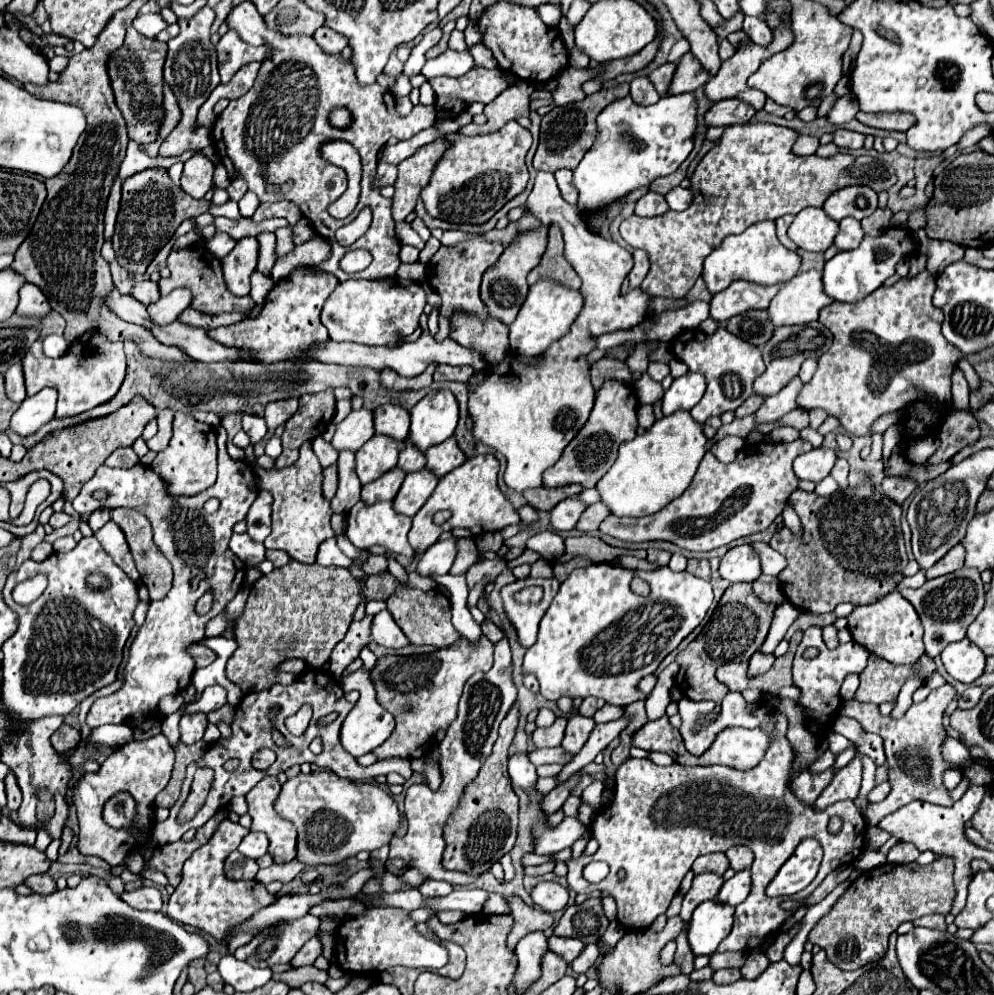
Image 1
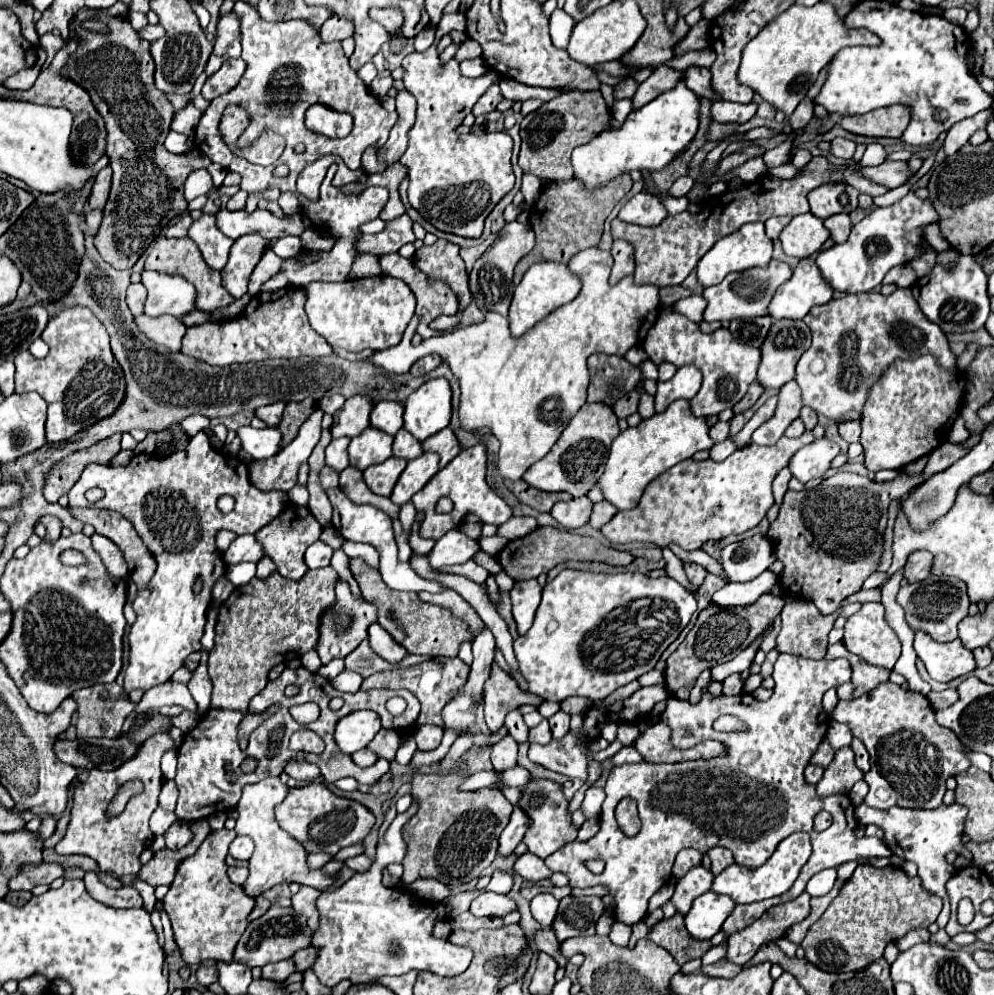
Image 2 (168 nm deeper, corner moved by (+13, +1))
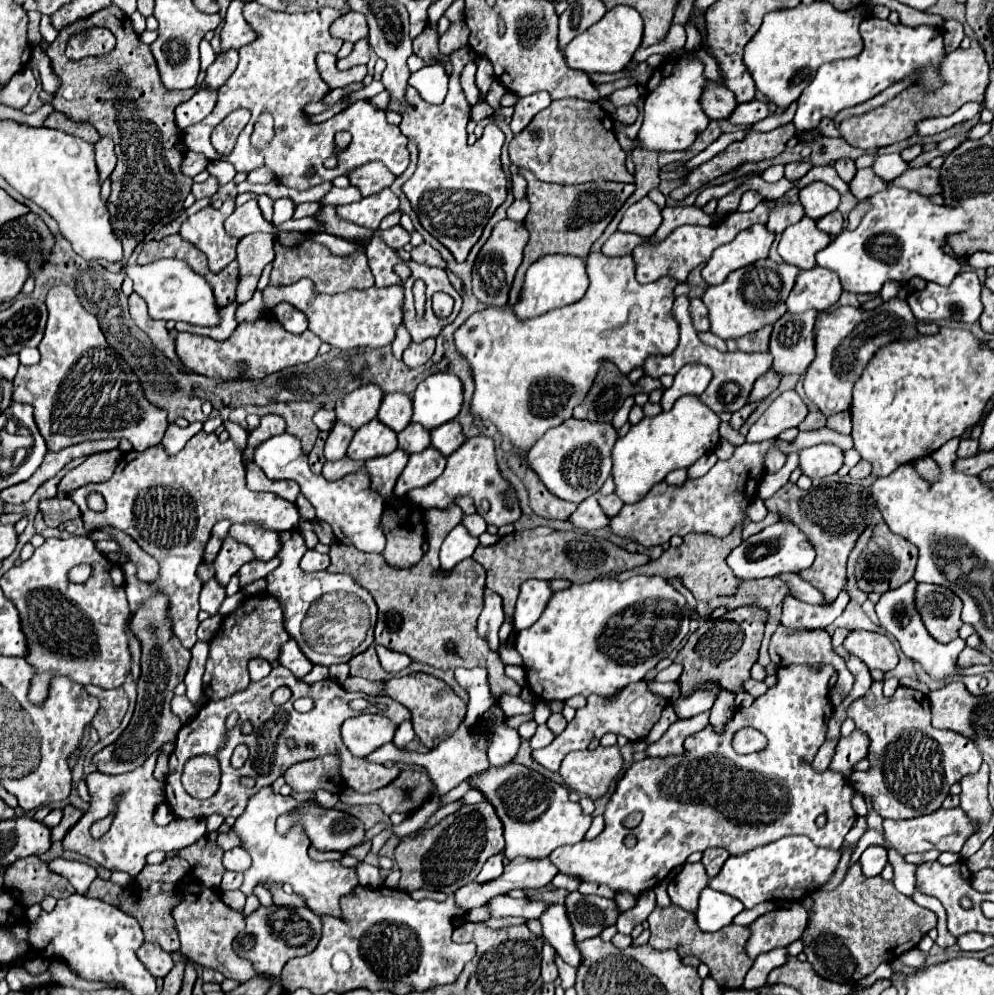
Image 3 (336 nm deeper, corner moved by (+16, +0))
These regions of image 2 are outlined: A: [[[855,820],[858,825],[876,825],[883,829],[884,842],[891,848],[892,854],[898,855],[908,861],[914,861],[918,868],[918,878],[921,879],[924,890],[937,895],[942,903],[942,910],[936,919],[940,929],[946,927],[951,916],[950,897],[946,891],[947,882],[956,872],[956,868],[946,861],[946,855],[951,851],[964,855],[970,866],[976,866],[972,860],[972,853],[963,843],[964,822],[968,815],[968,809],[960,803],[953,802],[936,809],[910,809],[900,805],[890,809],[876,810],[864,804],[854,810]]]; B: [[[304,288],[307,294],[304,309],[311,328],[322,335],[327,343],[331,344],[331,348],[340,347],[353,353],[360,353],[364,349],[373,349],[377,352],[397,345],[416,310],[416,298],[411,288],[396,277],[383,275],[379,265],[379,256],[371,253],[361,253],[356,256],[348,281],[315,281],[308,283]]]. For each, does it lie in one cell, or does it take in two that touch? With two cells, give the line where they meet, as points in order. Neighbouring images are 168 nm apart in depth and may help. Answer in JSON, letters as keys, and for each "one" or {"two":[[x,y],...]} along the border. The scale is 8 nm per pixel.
{"A":"one","B":{"two":[[381,274],[365,277],[349,278]]}}

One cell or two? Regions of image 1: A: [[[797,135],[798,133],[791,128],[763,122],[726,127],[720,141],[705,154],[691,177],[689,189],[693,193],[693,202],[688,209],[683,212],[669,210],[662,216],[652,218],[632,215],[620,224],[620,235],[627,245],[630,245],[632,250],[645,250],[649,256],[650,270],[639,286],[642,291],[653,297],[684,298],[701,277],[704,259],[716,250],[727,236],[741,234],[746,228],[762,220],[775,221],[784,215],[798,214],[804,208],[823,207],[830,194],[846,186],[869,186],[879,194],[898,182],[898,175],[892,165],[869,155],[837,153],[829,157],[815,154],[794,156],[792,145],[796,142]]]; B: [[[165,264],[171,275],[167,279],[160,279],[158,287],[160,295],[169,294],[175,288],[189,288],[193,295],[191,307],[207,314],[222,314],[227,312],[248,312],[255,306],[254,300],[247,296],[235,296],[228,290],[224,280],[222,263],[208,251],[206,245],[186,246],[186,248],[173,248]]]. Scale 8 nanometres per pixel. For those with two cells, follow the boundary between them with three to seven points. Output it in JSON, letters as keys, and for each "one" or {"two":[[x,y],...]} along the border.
{"A":"one","B":"one"}

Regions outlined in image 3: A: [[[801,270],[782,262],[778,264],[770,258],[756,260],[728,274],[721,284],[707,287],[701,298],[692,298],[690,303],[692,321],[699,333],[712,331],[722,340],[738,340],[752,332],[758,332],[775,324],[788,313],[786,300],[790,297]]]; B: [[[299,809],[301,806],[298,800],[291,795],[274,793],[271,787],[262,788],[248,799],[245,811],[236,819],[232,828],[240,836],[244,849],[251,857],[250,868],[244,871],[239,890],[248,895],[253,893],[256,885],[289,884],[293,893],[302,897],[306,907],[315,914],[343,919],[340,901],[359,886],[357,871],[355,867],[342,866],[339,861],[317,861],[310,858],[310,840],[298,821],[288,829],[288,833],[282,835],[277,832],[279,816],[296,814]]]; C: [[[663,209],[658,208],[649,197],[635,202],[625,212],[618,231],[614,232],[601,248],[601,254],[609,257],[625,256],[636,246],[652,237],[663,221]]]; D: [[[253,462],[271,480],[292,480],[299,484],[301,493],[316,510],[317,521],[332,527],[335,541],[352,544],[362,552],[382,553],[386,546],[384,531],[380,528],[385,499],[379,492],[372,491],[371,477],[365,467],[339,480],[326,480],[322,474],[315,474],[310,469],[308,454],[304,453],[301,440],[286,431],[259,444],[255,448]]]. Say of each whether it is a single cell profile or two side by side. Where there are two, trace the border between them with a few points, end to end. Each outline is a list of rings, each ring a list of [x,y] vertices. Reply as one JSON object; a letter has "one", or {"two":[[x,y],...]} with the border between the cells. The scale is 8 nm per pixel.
{"A":{"two":[[701,297],[702,303],[708,311],[708,323],[711,330]]},"B":"one","C":{"two":[[618,231],[636,233],[647,240]]},"D":"one"}

